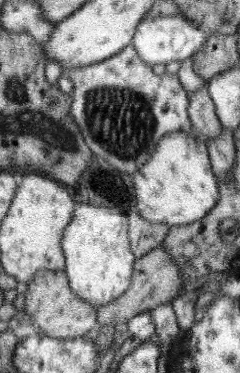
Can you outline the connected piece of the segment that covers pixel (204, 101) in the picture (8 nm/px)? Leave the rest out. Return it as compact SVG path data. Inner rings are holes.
M208 85L188 93L190 122L200 137L212 138L220 135L221 122L215 113L215 105L209 96Z

